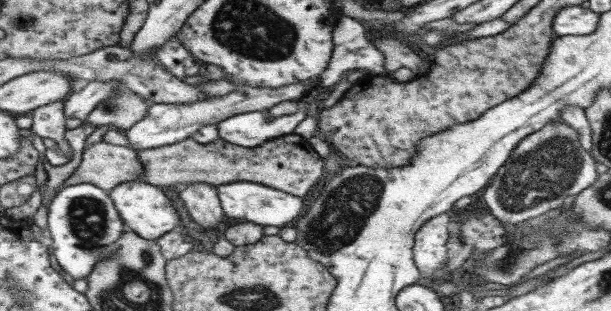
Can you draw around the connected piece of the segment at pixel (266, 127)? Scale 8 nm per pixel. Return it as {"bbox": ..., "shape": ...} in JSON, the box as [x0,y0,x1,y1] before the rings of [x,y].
{"bbox":[217,100,309,146],"shape":[[[301,100],[298,102],[296,113],[276,117],[268,111],[245,111],[217,124],[219,138],[224,141],[244,146],[261,146],[263,142],[291,134],[307,117],[306,111],[309,103]]]}

